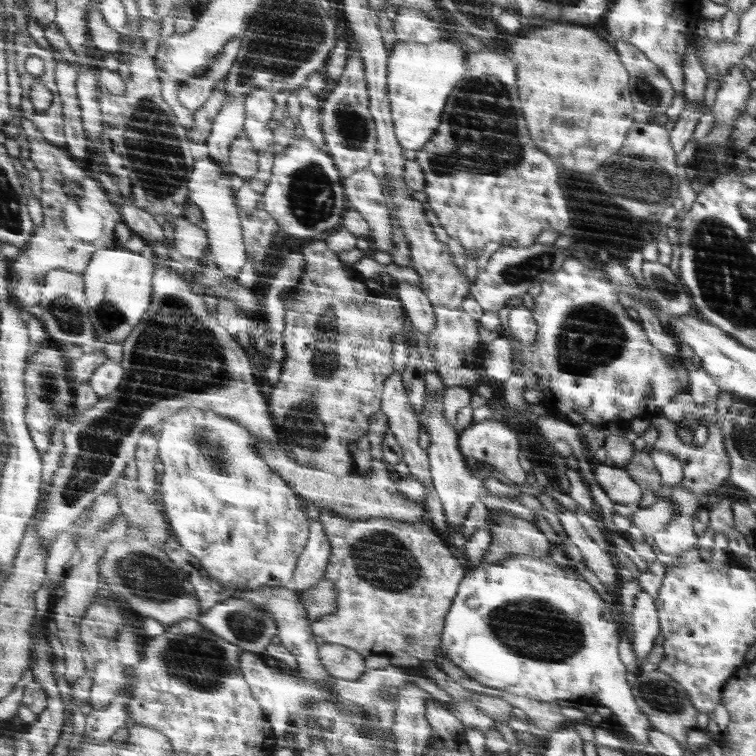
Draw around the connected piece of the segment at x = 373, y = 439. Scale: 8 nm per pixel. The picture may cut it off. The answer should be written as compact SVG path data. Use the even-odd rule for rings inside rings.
M376 413L370 419L370 429L367 436L370 443L370 455L372 455L372 468L368 474L340 476L318 470L315 467L304 465L292 459L289 453L280 446L256 446L256 452L262 456L275 474L283 477L287 483L291 483L292 490L304 498L306 504L315 504L321 509L330 509L333 513L347 518L348 522L364 520L367 518L396 518L401 522L421 522L427 517L427 510L422 503L409 501L400 495L396 482L390 478L390 467L383 461L381 444L389 430L387 417L382 413Z

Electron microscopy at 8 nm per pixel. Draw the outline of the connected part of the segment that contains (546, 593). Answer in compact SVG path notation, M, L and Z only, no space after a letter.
M512 555L496 564L474 566L472 570L467 572L467 576L463 578L459 586L458 594L446 616L442 640L440 641L442 641L440 649L442 649L443 656L449 658L462 671L467 672L468 677L484 683L484 686L491 686L495 689L538 701L570 700L576 701L580 707L588 709L597 704L607 706L610 708L615 722L629 734L630 740L638 742L643 749L647 749L648 736L650 736L650 730L654 727L647 715L639 709L639 705L635 701L635 695L630 692L630 684L626 682L626 668L618 658L618 626L612 620L612 616L610 616L604 600L600 598L600 594L596 594L596 590L592 586L588 586L588 582L584 580L584 576L580 576L580 573L575 570L573 563L570 564L570 569L563 569L551 556L536 558L530 555Z

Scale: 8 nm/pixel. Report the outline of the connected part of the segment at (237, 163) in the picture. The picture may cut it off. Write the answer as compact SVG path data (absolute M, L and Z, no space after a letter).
M244 130L232 142L230 148L232 154L232 162L230 162L230 170L240 176L240 178L252 178L258 172L258 164L260 164L261 156L253 147L249 136L244 133Z

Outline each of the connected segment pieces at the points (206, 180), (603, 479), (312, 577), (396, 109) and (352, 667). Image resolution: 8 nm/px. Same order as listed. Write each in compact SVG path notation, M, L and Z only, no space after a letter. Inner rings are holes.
M210 155L202 157L195 166L194 174L190 179L190 199L202 207L208 225L210 237L210 258L218 263L226 274L236 281L236 275L246 264L246 249L242 244L242 228L238 222L238 210L234 206L234 192L230 190L228 174L214 162Z
M594 463L593 474L600 488L614 503L636 507L642 498L641 486L618 466Z
M316 518L312 522L311 538L307 548L303 550L303 556L299 557L292 587L299 591L320 580L325 573L330 555L330 540L326 538L319 518Z
M450 40L430 45L399 41L392 48L387 59L387 87L395 135L404 149L420 150L434 138L450 94L466 76L467 58L463 44Z
M324 643L319 646L319 659L331 678L354 681L367 670L365 658L341 644Z

